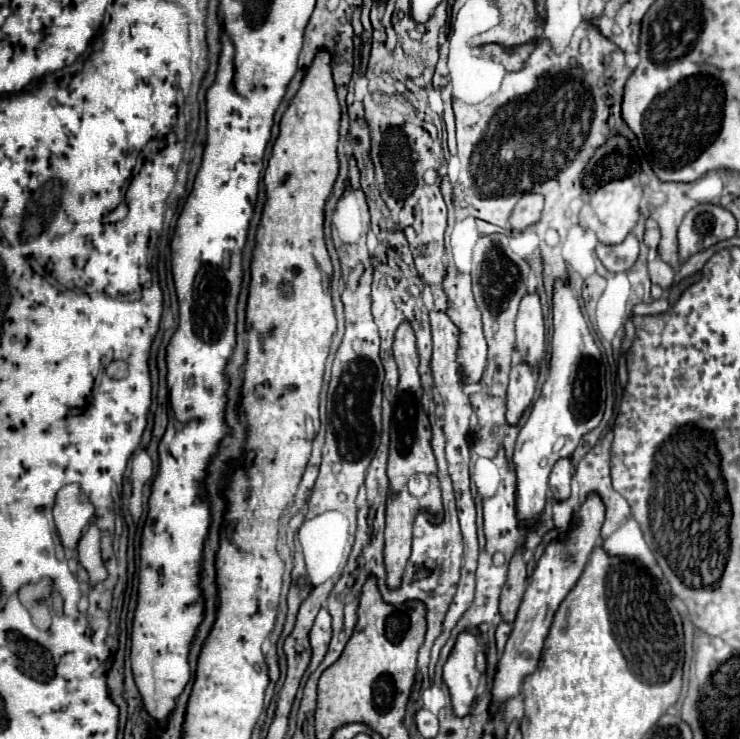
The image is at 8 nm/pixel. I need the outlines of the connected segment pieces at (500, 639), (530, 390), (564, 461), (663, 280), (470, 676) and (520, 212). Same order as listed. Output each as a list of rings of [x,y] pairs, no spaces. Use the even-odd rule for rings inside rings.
[[[500,622],[500,624],[498,624],[498,628],[496,628],[496,648],[498,648],[498,652],[504,650],[504,644],[506,644],[506,640],[508,640],[510,630],[512,630],[510,624],[506,624],[506,622]]]
[[[520,362],[512,366],[510,372],[510,382],[508,382],[508,400],[506,400],[506,422],[508,424],[518,424],[526,408],[532,404],[536,390],[536,372]]]
[[[560,458],[550,474],[550,490],[556,500],[564,500],[570,496],[570,480],[572,480],[572,464],[568,458]]]
[[[654,256],[648,262],[648,274],[650,274],[652,284],[658,284],[660,288],[670,288],[672,280],[674,280],[674,270],[668,264],[664,264],[660,256]]]
[[[462,632],[450,658],[444,664],[444,682],[452,694],[456,716],[466,716],[476,698],[480,672],[476,670],[476,654],[486,652],[486,642],[476,632]]]
[[[524,194],[508,218],[512,232],[522,232],[530,224],[536,224],[540,220],[542,206],[544,198],[540,194]]]

